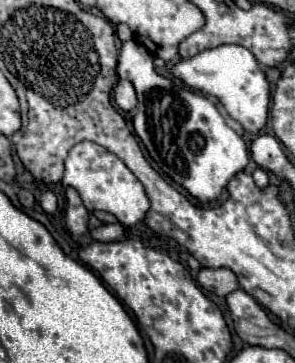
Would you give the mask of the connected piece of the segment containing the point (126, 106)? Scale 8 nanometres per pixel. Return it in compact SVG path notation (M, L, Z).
M118 80L116 88L114 88L114 100L124 112L128 112L136 106L136 92L134 92L134 86L130 80Z

